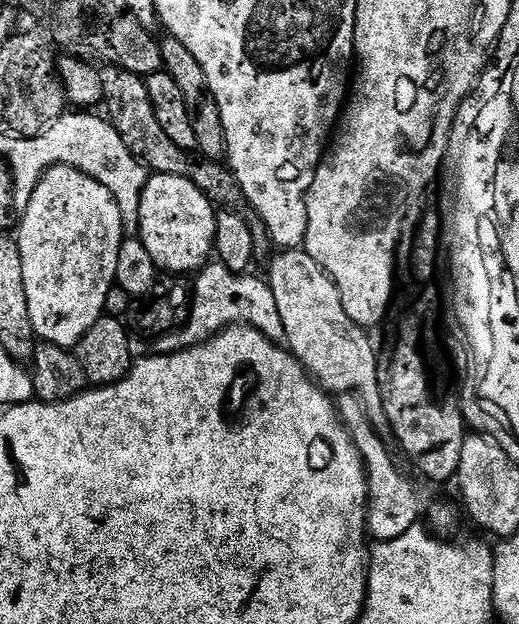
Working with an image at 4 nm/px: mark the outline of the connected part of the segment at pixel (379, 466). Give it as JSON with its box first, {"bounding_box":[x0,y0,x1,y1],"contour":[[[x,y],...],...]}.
{"bounding_box":[335,394,423,541],"contour":[[[341,394],[336,397],[335,411],[341,417],[341,421],[345,424],[345,428],[349,431],[350,438],[355,442],[355,446],[361,455],[361,461],[365,464],[365,473],[367,474],[367,482],[369,483],[369,509],[367,510],[367,532],[374,541],[394,540],[399,538],[399,534],[407,534],[407,530],[418,527],[420,518],[423,516],[423,508],[421,512],[421,496],[417,493],[417,488],[401,473],[399,465],[393,461],[393,456],[389,453],[389,448],[385,445],[382,433],[371,422],[371,418],[367,414],[367,410],[363,406],[360,396],[356,394]]]}

